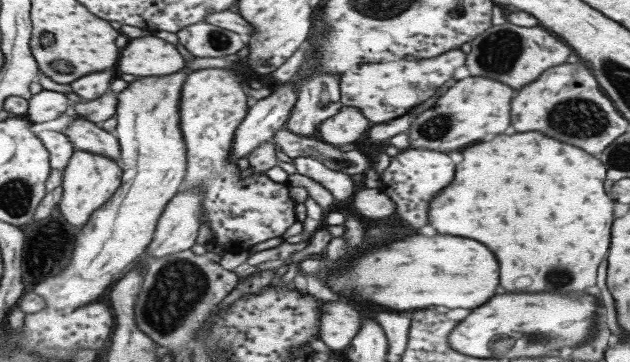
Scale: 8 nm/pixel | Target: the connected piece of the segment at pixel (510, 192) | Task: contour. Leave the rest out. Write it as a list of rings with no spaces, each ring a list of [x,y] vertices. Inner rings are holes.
[[[526,132],[526,134],[498,134],[490,142],[480,142],[470,148],[464,148],[460,164],[456,164],[456,172],[452,182],[440,190],[440,194],[430,200],[430,212],[428,212],[428,224],[438,234],[452,234],[452,236],[464,236],[482,242],[486,248],[490,248],[500,264],[500,286],[506,292],[540,292],[540,290],[552,290],[552,292],[584,292],[586,286],[592,286],[596,282],[596,268],[604,260],[610,240],[610,222],[612,222],[612,200],[604,194],[604,166],[592,158],[593,155],[578,150],[574,146],[562,144],[554,138],[548,138],[538,132]]]

